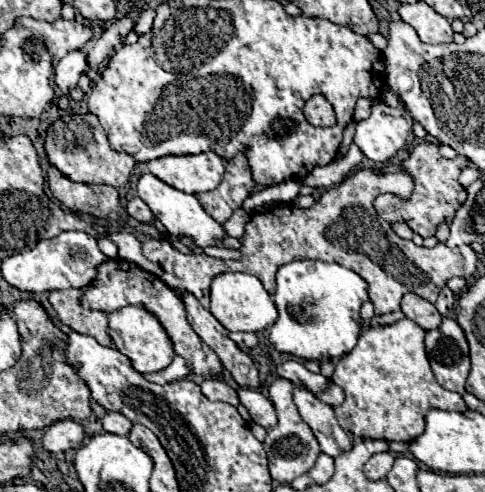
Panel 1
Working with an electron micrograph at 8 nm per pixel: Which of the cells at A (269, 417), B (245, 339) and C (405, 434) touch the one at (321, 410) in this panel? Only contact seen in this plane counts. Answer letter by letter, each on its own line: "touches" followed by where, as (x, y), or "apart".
A: apart
B: apart
C: touches (337, 419)

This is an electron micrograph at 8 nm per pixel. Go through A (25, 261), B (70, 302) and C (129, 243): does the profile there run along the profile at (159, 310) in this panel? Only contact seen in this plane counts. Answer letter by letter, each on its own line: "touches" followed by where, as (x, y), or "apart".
A: touches (96, 273)
B: touches (88, 307)
C: touches (138, 267)

